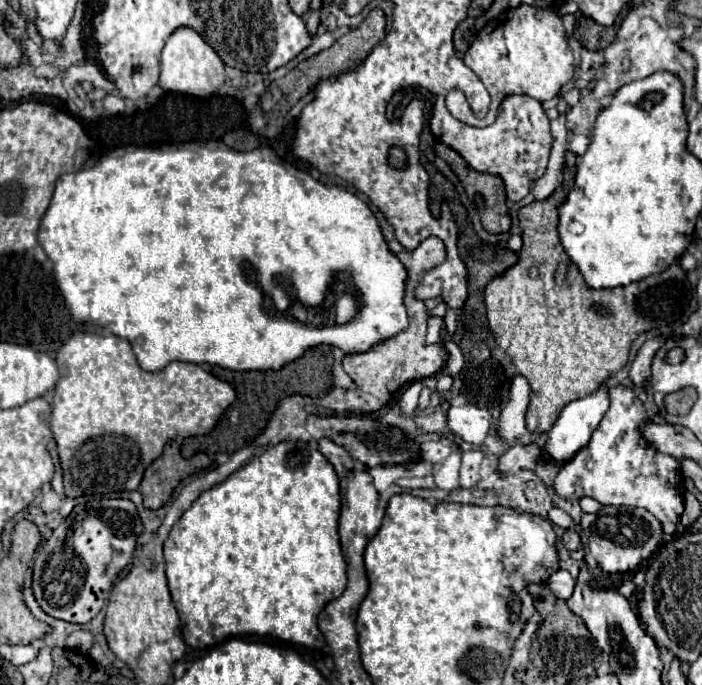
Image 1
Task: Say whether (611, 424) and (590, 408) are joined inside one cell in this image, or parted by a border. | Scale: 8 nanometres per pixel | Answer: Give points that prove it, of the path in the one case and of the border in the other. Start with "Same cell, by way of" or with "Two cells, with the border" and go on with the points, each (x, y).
Two cells, with the border (564, 463), (588, 445), (592, 438), (592, 433), (596, 431), (600, 421), (606, 415), (606, 411), (610, 408), (610, 385)

